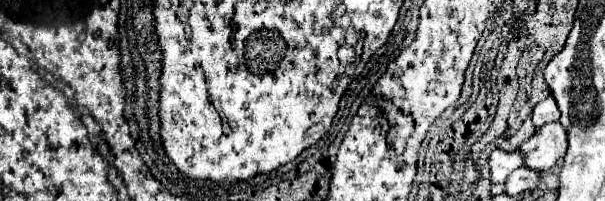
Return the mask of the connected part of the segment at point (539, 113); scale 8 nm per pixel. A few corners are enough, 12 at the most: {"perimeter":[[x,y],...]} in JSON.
{"perimeter":[[554,96],[534,106],[532,118],[538,128],[560,120]]}

